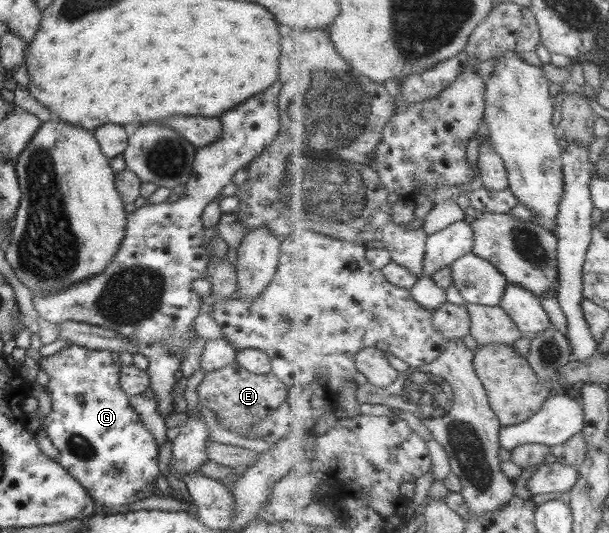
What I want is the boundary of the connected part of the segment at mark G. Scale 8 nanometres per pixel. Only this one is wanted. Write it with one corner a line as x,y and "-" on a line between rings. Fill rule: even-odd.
75,344
65,345
58,352
44,357
43,360
37,360
39,369
42,369
45,375
49,376
48,384
45,385
45,389
50,397
51,410
43,418
43,423
45,425
44,433
47,439
51,441
53,447
55,447
58,451
56,462
87,492
87,495
93,500
95,511
101,511
101,509
105,508
105,514
107,515
113,515
115,513
126,511
128,504
153,494
148,483
155,481
158,474
158,445
155,443
153,436
143,427
142,421
138,418
138,414
135,413
135,410
131,407
131,405
129,405
129,396
119,387
118,384
120,366
123,361
124,359
120,357
118,353
113,353
112,351
85,349
84,347

